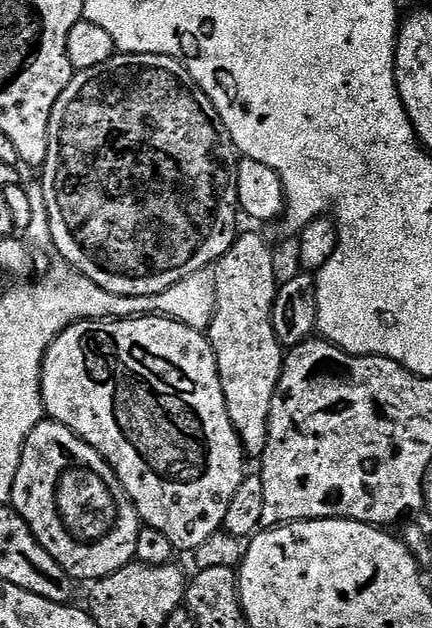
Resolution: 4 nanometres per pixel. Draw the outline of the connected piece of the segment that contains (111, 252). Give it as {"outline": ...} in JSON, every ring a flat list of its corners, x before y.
{"outline":[[122,54,113,55,111,60,99,64,99,68,87,68,74,73,67,84,63,96,53,109,49,121,49,147,47,160,40,171,39,181,43,188,43,196,47,204,47,216,51,228,52,249,62,254,64,261,78,274,86,274,99,288,120,298,150,298,153,294,161,294,171,288,188,274,200,274,212,267,231,248,233,239,239,233,237,218,237,164,239,151,233,143,231,132,227,132,227,124,219,116,215,104,195,84,191,72,187,72,180,58,172,58,166,54]]}

